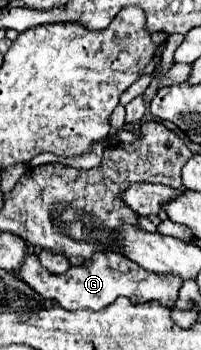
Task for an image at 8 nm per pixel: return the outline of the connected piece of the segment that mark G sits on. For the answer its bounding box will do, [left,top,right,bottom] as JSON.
[16,252,183,310]

